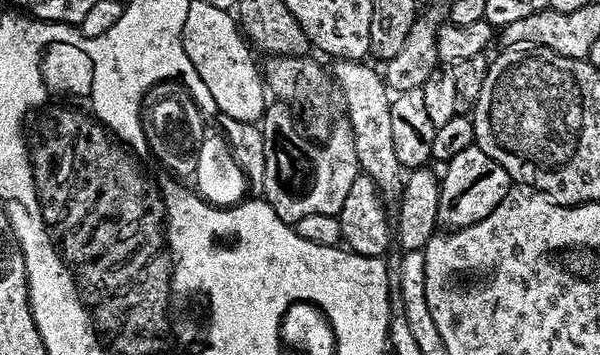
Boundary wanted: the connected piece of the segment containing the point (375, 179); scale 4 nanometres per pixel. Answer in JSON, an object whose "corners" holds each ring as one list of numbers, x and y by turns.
{"corners":[[340,60,333,61,334,72,332,68,332,80,335,85,342,87,342,96,346,99,346,116,345,119,350,125,354,134,354,149,358,159,358,167,382,193,383,201,398,202,401,198,402,191,405,188,404,169,400,158,396,158,396,149,392,142,392,106,390,101,392,93,386,86,386,82,381,71,378,72,373,68,375,65,370,62,361,60]]}

